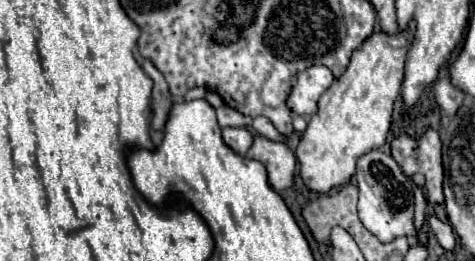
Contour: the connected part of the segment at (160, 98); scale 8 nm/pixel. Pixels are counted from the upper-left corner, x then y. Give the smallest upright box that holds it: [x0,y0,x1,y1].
[142,61,172,133]

